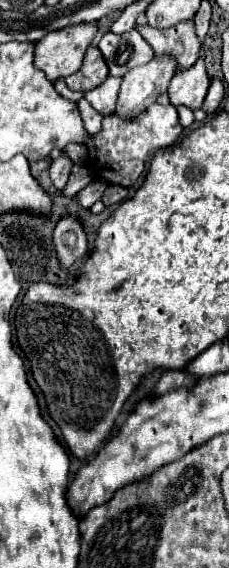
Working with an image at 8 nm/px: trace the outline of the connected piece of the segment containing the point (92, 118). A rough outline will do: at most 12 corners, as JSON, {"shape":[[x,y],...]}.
{"shape":[[77,103],[85,131],[95,135],[101,127],[103,115],[87,103]]}

